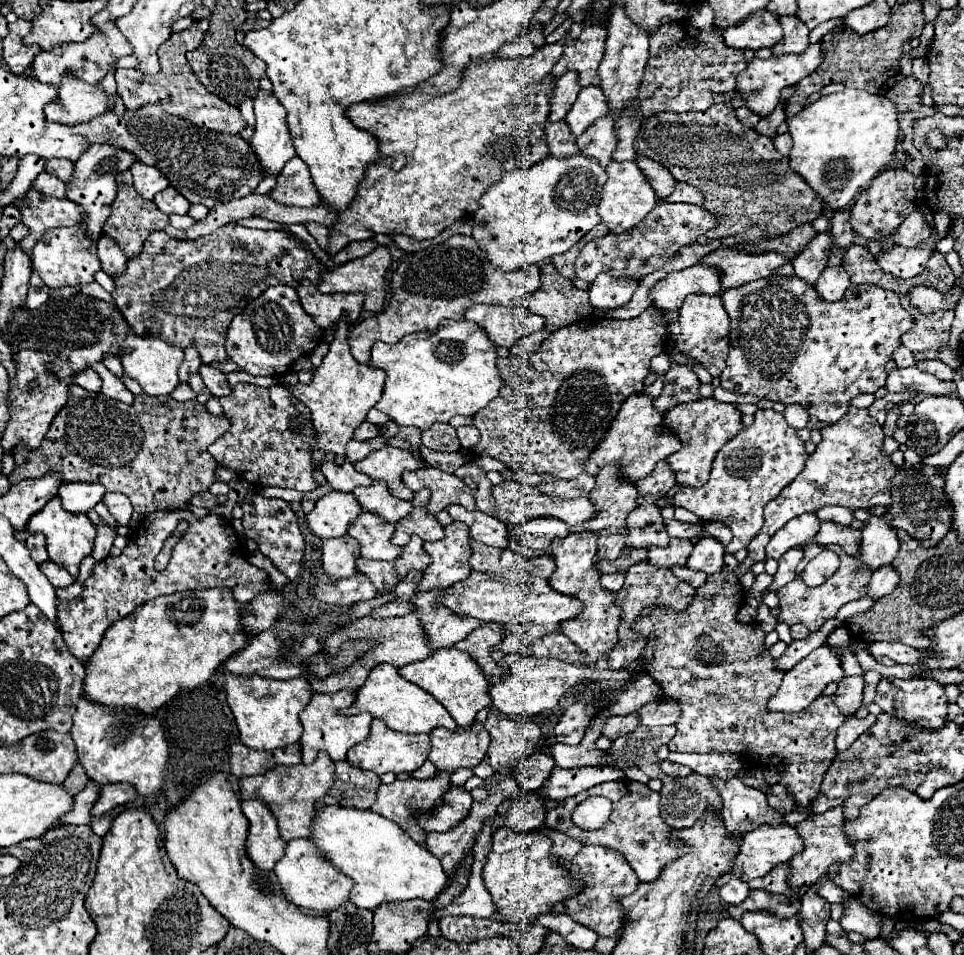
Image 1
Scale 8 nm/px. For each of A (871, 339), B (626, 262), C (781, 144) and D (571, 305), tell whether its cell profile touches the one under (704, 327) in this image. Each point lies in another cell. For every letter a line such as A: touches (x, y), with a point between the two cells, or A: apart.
A: touches (729, 332)
B: apart
C: apart
D: apart

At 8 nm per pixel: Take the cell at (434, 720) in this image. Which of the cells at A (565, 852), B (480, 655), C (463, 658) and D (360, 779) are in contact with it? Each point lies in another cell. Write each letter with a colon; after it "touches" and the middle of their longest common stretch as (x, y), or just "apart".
A: apart
B: apart
C: touches (429, 693)
D: apart

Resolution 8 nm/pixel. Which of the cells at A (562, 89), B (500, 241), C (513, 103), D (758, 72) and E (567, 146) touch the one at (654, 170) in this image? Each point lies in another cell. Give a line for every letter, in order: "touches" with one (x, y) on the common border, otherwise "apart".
A: apart
B: apart
C: apart
D: apart
E: apart

